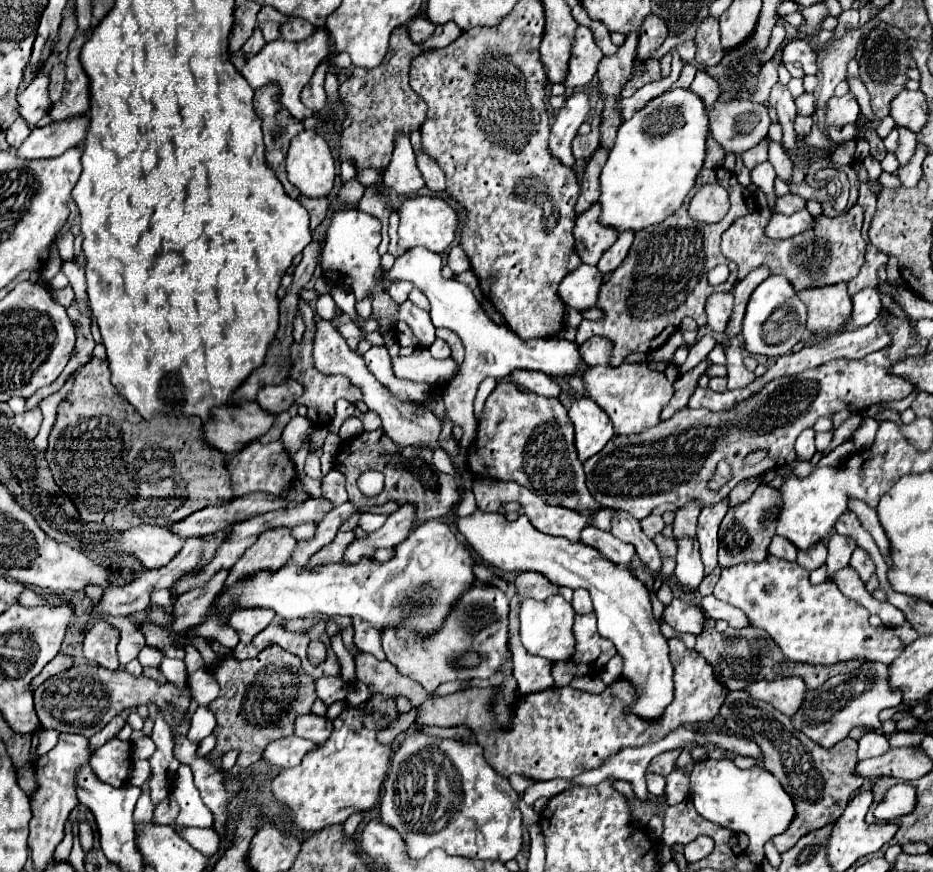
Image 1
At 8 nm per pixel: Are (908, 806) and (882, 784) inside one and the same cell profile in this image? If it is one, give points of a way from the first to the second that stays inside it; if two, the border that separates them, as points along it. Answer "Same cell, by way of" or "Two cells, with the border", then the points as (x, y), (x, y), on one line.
Two cells, with the border (874, 810), (876, 810), (876, 806), (884, 798), (888, 788), (898, 784), (900, 781)

